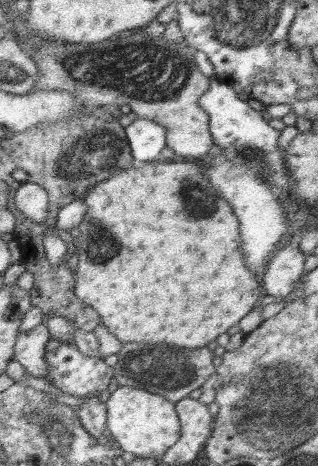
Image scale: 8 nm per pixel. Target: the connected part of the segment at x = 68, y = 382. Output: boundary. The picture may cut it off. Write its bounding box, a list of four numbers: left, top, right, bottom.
[46,337,114,397]

